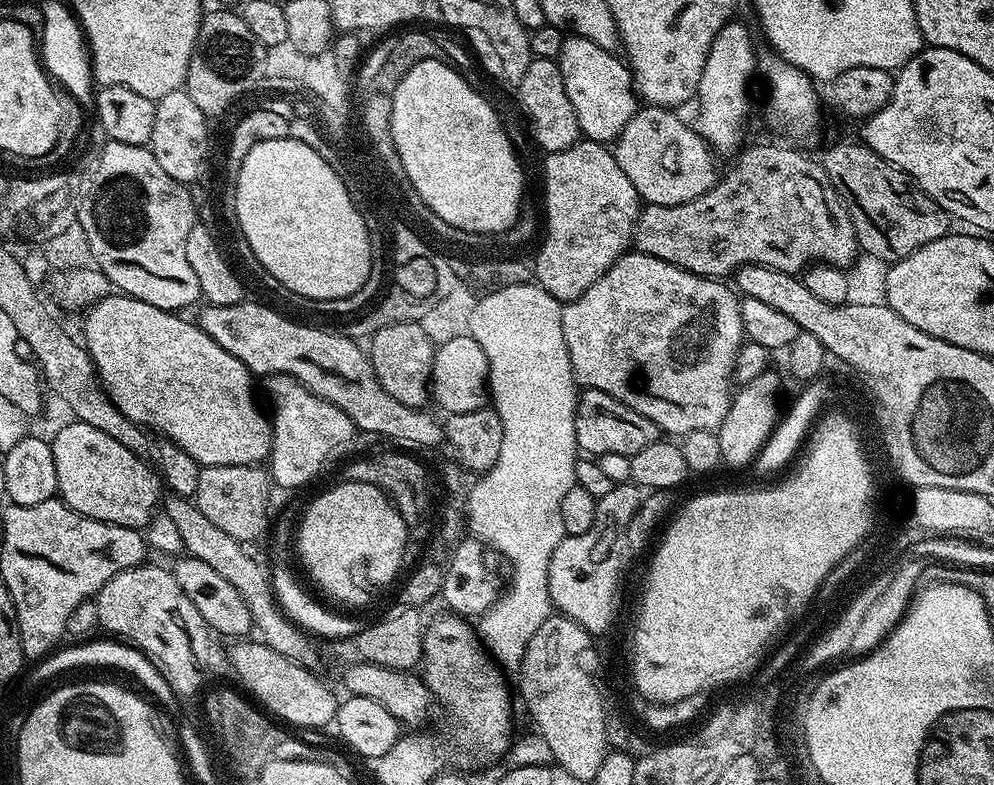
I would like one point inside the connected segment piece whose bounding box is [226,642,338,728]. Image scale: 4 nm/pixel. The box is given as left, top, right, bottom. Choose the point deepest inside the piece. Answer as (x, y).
(293, 693)

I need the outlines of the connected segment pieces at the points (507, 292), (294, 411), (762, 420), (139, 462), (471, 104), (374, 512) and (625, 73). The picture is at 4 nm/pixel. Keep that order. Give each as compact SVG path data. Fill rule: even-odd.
M535 282L498 288L495 292L481 295L480 298L482 300L481 306L472 315L472 330L475 332L473 338L474 342L478 342L478 346L482 346L482 354L486 354L490 404L491 407L496 409L498 418L502 422L502 450L498 450L498 462L494 462L494 466L477 479L480 481L473 488L471 485L467 489L466 528L475 539L484 545L485 549L491 550L493 553L496 551L498 555L505 556L508 559L509 566L512 567L512 585L509 588L507 585L495 606L479 617L478 632L486 645L487 651L494 657L496 664L508 670L509 668L516 670L520 667L520 660L524 656L530 638L534 638L534 630L538 630L538 626L542 626L542 622L546 622L546 618L553 615L554 612L550 590L548 589L548 571L550 570L550 558L554 554L558 542L562 542L565 538L562 514L560 513L562 498L566 498L568 491L576 484L578 449L576 447L576 435L574 434L574 418L576 417L576 401L578 399L578 381L572 375L570 354L566 350L566 342L562 338L561 301L553 298L545 288L540 287Z
M269 376L268 396L272 399L270 423L272 450L270 453L270 480L280 488L300 488L320 472L331 452L336 452L354 433L350 418L333 404L315 396L292 376Z
M767 370L753 381L745 383L732 398L728 413L716 432L718 446L722 446L722 461L732 468L744 468L753 463L771 437L782 416L780 408L780 376L774 370Z
M73 419L72 424L64 424L56 432L56 437L51 437L50 443L52 446L52 453L54 454L54 470L58 473L58 486L56 487L59 499L63 500L65 504L70 505L78 514L82 514L86 518L94 518L101 520L107 524L117 524L118 526L126 526L127 528L134 528L137 530L144 530L148 524L148 519L152 516L152 511L159 509L162 504L162 480L159 475L148 464L144 464L145 457L132 450L126 449L115 438L110 438L109 434L104 434L102 430L98 430L95 426L86 426L86 422L78 419Z
M443 59L423 60L411 68L390 93L392 136L406 174L426 206L463 232L501 234L515 224L524 199L524 172L512 153L512 140L504 133L496 112Z
M337 482L328 488L308 509L298 524L298 535L294 544L298 549L298 560L304 563L308 576L328 596L344 604L368 604L379 588L384 588L400 572L404 551L408 548L410 525L384 493L383 487L366 482Z
M569 35L562 42L558 63L562 70L562 86L566 86L566 98L570 98L570 106L574 106L581 133L594 142L611 145L622 134L622 130L626 130L626 122L630 122L638 107L638 93L631 68L617 53L602 50L602 46L594 46L594 42L574 35Z

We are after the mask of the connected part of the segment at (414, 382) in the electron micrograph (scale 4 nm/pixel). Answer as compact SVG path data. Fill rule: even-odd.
M416 322L391 324L372 335L370 344L372 369L378 382L382 382L382 390L386 390L390 398L398 398L402 406L423 409L427 405L424 403L430 400L434 345L421 325Z

